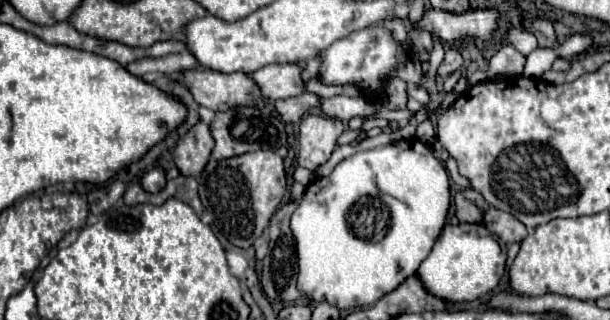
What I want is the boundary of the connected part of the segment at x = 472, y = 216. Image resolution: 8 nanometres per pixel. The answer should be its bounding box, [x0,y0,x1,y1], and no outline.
[454,190,482,222]

